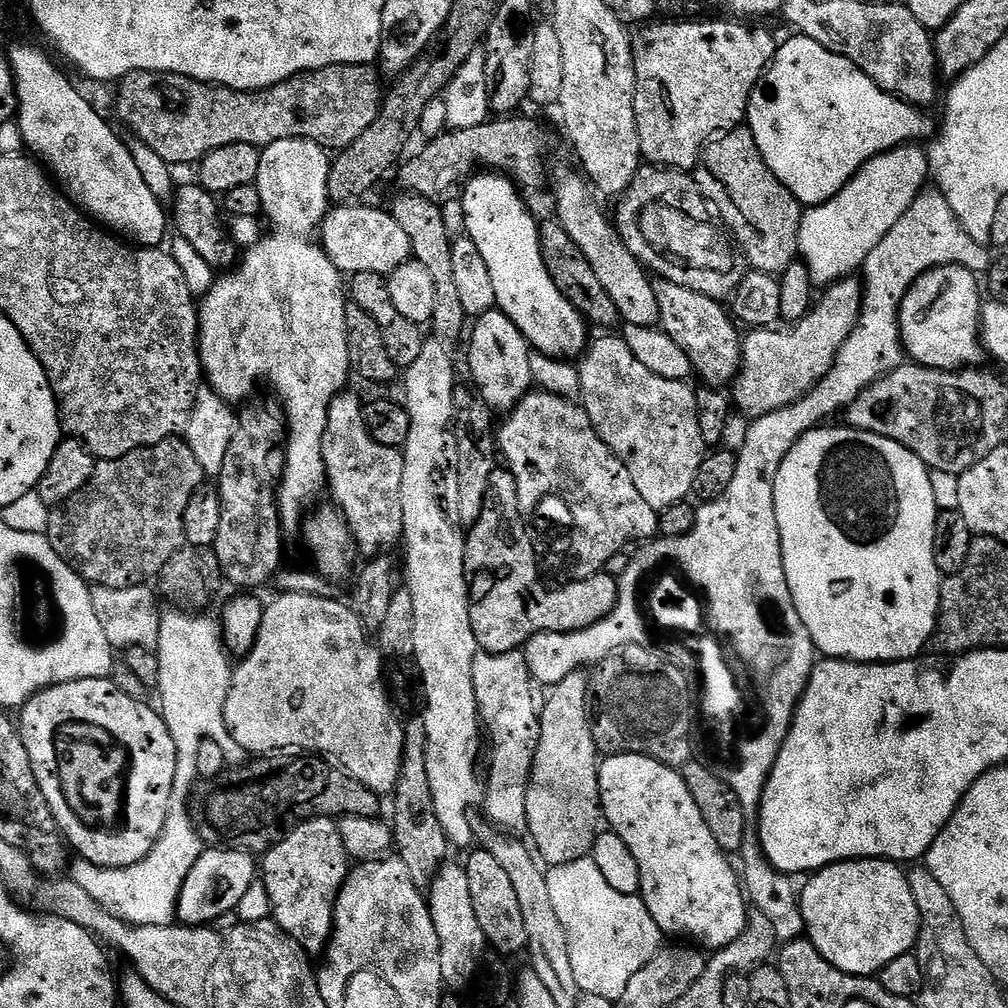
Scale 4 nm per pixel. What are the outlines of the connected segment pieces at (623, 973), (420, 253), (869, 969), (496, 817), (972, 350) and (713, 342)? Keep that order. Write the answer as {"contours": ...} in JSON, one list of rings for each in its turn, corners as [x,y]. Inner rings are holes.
{"contours":[[[[590,858],[549,867],[546,886],[554,914],[558,914],[558,922],[562,922],[566,934],[573,985],[580,992],[617,1001],[630,978],[662,947],[661,930],[650,918],[643,900],[639,895],[618,894]]],[[[415,194],[405,195],[405,200],[397,206],[394,218],[404,227],[412,243],[412,256],[426,270],[430,270],[430,278],[436,280],[436,305],[430,321],[430,328],[437,332],[440,338],[456,336],[464,328],[466,314],[462,310],[462,302],[456,293],[452,281],[452,240],[448,236],[448,228],[444,225],[444,216],[440,213],[441,205],[428,200],[425,196]]],[[[861,858],[858,860],[839,860],[836,864],[827,864],[820,871],[811,873],[807,877],[808,885],[801,887],[798,892],[799,916],[804,920],[804,932],[813,946],[838,970],[842,970],[851,976],[870,976],[875,977],[894,958],[909,955],[910,952],[910,932],[908,936],[908,912],[910,916],[910,897],[908,895],[908,877],[905,869],[899,863],[890,860],[878,860],[875,858]]],[[[519,651],[505,652],[503,656],[485,655],[472,668],[472,681],[476,684],[476,711],[483,731],[492,739],[492,765],[486,768],[486,783],[482,788],[483,815],[495,826],[508,832],[526,828],[526,798],[528,778],[540,744],[540,717],[536,696],[532,693],[533,681],[524,668],[524,657]]],[[[941,264],[939,268],[933,268],[931,272],[927,273],[926,281],[928,285],[925,286],[921,292],[917,290],[909,291],[905,296],[903,302],[900,304],[900,343],[904,345],[904,350],[909,361],[920,364],[923,368],[942,368],[945,370],[963,370],[969,366],[979,365],[980,359],[985,359],[986,353],[984,345],[978,335],[978,309],[981,307],[982,299],[980,300],[980,292],[976,289],[977,273],[970,268],[963,268],[957,264]]],[[[657,279],[654,285],[663,331],[674,338],[674,342],[679,342],[684,330],[684,340],[688,342],[688,346],[692,346],[690,354],[694,354],[693,373],[697,377],[700,375],[705,385],[727,385],[737,375],[742,363],[742,336],[741,333],[736,333],[737,325],[729,309],[721,301],[712,300],[709,296],[703,296],[669,280]],[[682,312],[686,320],[682,320]]]]}

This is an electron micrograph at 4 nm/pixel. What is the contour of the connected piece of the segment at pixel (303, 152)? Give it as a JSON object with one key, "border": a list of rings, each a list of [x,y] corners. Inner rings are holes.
{"border":[[[286,138],[268,145],[260,152],[260,165],[254,191],[258,197],[259,211],[264,211],[268,215],[268,220],[272,223],[272,228],[276,231],[276,240],[284,248],[260,248],[252,246],[247,249],[244,261],[240,264],[237,272],[228,272],[224,277],[217,279],[207,292],[203,293],[202,299],[198,304],[198,357],[203,375],[206,377],[207,387],[213,388],[223,400],[237,402],[248,392],[248,387],[255,380],[265,380],[272,384],[276,391],[276,396],[280,399],[279,407],[286,421],[286,459],[284,462],[284,474],[278,485],[278,507],[280,510],[280,523],[285,529],[292,528],[301,523],[302,515],[300,511],[304,508],[304,503],[315,494],[318,488],[324,488],[326,484],[326,473],[324,471],[324,431],[328,425],[328,408],[341,393],[344,383],[350,377],[352,363],[348,357],[348,323],[346,322],[346,280],[339,270],[330,262],[330,258],[325,254],[323,247],[308,248],[308,239],[312,235],[317,235],[318,229],[324,221],[324,217],[330,211],[330,201],[328,198],[328,169],[330,167],[330,156],[325,148],[318,142],[307,140],[306,138]]]}

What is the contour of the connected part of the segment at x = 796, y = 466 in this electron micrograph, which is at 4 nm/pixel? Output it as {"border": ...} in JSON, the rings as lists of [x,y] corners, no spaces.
{"border":[[[847,426],[841,428],[832,428],[829,432],[825,430],[816,430],[811,434],[805,434],[797,440],[796,445],[789,450],[786,458],[781,462],[780,469],[776,475],[774,486],[774,506],[776,507],[776,517],[778,518],[778,534],[780,535],[780,545],[782,546],[782,562],[786,570],[786,582],[790,586],[790,594],[794,606],[798,610],[798,618],[802,618],[802,622],[806,626],[806,630],[810,634],[810,638],[815,642],[817,649],[825,657],[839,658],[842,660],[851,660],[857,664],[892,664],[896,660],[910,660],[921,655],[920,652],[933,639],[936,631],[936,622],[940,614],[940,590],[942,587],[942,573],[938,570],[936,559],[934,558],[934,542],[936,541],[936,518],[938,515],[938,507],[936,508],[936,488],[932,485],[933,473],[928,465],[922,462],[922,458],[915,456],[910,450],[906,450],[906,446],[902,446],[898,442],[894,442],[885,436],[879,436],[873,432],[858,432]]]}

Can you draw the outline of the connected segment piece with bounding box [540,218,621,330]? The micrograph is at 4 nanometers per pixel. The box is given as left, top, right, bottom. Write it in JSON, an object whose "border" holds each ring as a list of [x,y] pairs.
{"border":[[[549,218],[548,221],[540,224],[540,249],[542,258],[546,262],[546,270],[550,270],[550,278],[554,286],[558,286],[558,290],[584,315],[589,325],[597,324],[600,330],[612,330],[615,329],[612,328],[615,324],[621,323],[610,294],[606,294],[606,289],[602,287],[602,282],[598,282],[594,270],[590,270],[590,262],[586,262],[586,254],[578,250],[574,238],[566,234],[559,220]]]}

